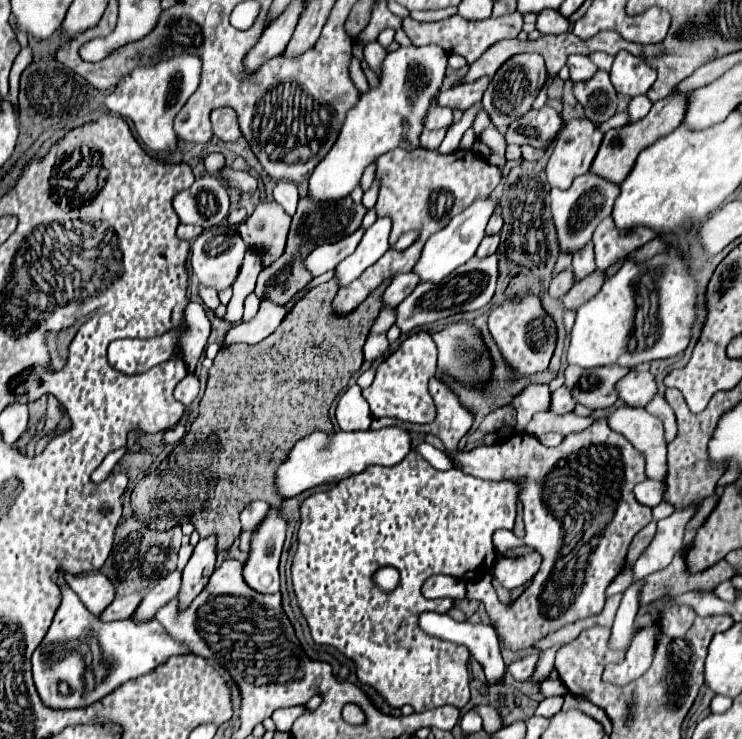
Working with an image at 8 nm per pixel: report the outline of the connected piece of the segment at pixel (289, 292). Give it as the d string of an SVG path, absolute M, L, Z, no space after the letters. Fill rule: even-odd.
M304 180L300 186L300 202L298 202L298 210L292 216L292 226L288 232L288 242L286 242L286 250L284 254L266 270L260 272L258 276L258 284L256 284L256 294L262 298L272 300L274 304L286 304L298 290L302 290L310 280L312 274L308 272L308 268L304 268L304 260L306 256L320 244L332 244L338 242L342 238L346 238L348 234L352 234L354 230L360 228L362 218L366 214L366 208L362 204L354 204L350 196L346 196L344 200L332 200L332 202L320 202L320 200L310 200L308 196L308 182Z

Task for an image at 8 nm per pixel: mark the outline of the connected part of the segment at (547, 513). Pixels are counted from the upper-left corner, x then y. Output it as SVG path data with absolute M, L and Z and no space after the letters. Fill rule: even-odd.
M436 376L430 378L430 392L438 408L438 416L430 424L418 426L413 423L403 423L395 418L378 418L372 420L370 430L378 430L382 426L399 425L409 432L423 431L426 434L434 434L442 438L444 446L450 450L454 466L470 476L482 478L482 480L512 480L520 484L520 502L524 506L524 524L526 524L526 536L524 544L540 552L542 556L542 566L538 574L532 578L528 588L522 592L522 596L510 604L504 606L497 600L497 594L491 585L492 575L487 574L478 582L468 582L466 584L466 596L470 600L480 600L486 604L486 612L490 620L496 626L496 632L504 636L506 648L512 650L526 650L532 648L534 642L540 638L560 630L564 624L572 624L580 618L588 618L598 614L604 608L606 602L606 588L610 582L618 576L618 572L624 568L626 562L626 552L632 542L632 538L652 522L652 510L638 504L634 498L632 488L638 482L646 480L644 474L644 458L640 452L618 432L610 430L606 420L600 418L596 420L590 428L578 434L570 434L562 440L560 446L556 448L546 448L542 446L534 436L530 434L516 434L506 440L500 440L500 444L488 446L488 448L474 448L470 452L459 451L457 439L461 431L468 431L474 421L474 416L468 408L458 400L458 396ZM596 550L606 550L606 560L596 560Z

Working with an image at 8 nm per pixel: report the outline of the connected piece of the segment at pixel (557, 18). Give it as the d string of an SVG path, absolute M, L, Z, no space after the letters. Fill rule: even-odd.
M542 10L536 20L536 30L540 34L562 34L568 32L570 22L558 10Z

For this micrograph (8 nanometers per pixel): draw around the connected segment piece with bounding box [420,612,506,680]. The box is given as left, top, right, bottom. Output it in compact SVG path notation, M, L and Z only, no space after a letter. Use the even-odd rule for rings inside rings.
M424 612L420 616L420 628L448 642L464 644L472 656L482 664L486 678L502 680L506 664L500 656L498 636L490 624L472 624L472 622L456 622L448 614Z

